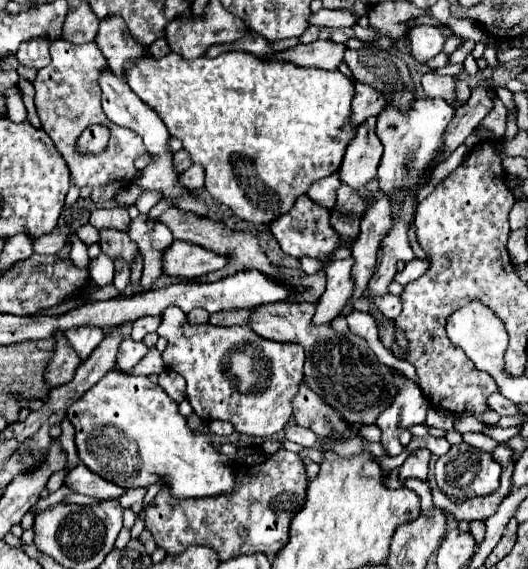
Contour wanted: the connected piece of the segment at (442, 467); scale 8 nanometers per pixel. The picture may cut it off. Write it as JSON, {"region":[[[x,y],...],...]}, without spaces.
{"region":[[[461,442],[457,446],[451,446],[447,454],[443,454],[435,462],[435,482],[441,488],[441,492],[453,500],[467,500],[475,496],[491,494],[499,488],[499,464],[491,458],[489,452],[483,452],[467,442]]]}

